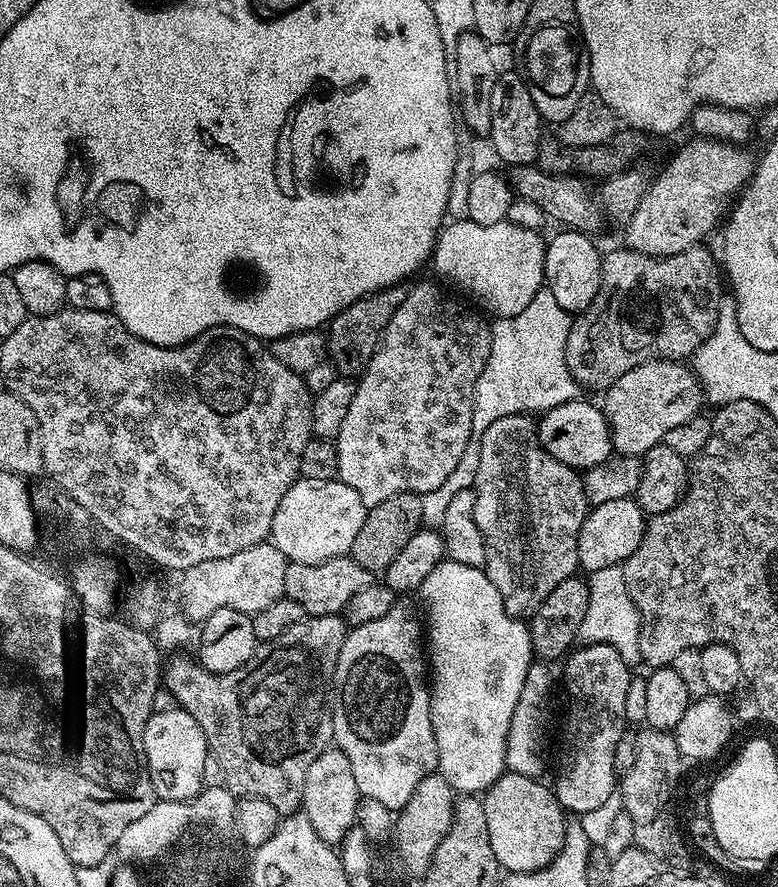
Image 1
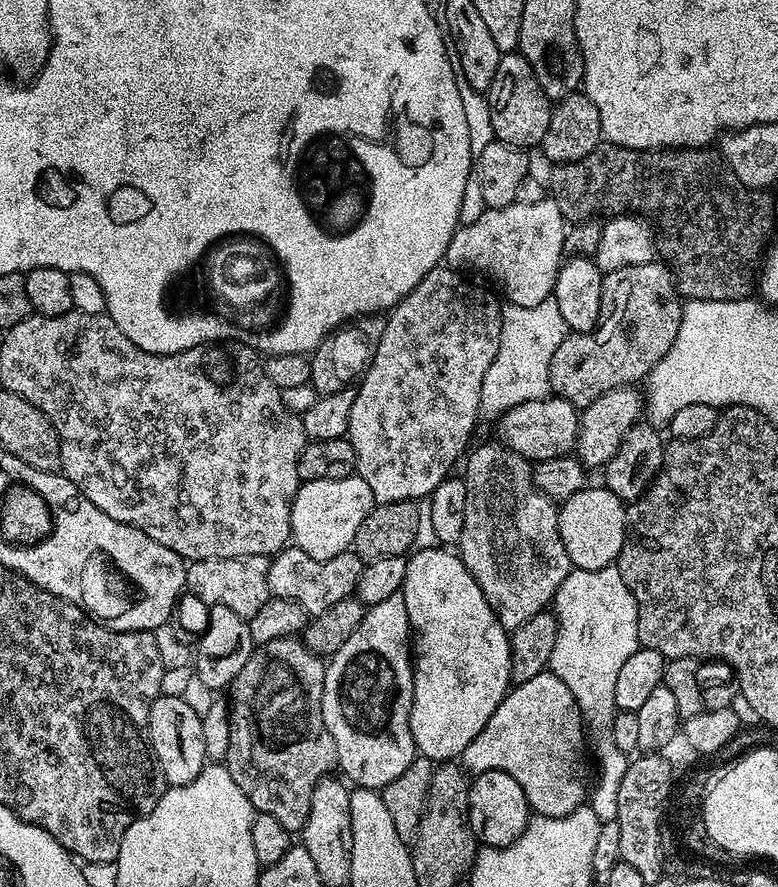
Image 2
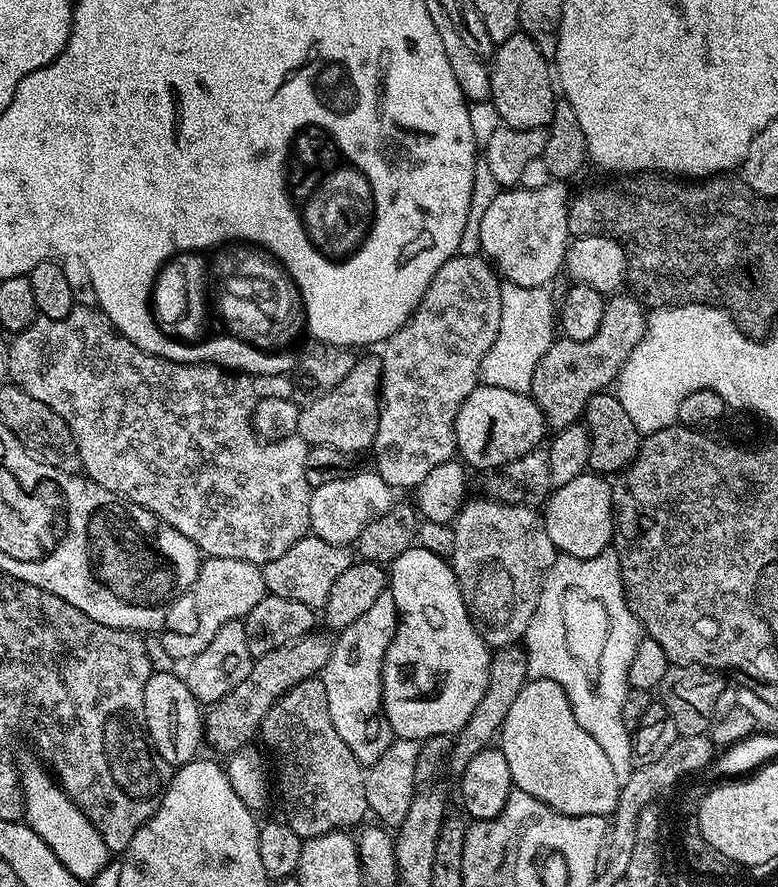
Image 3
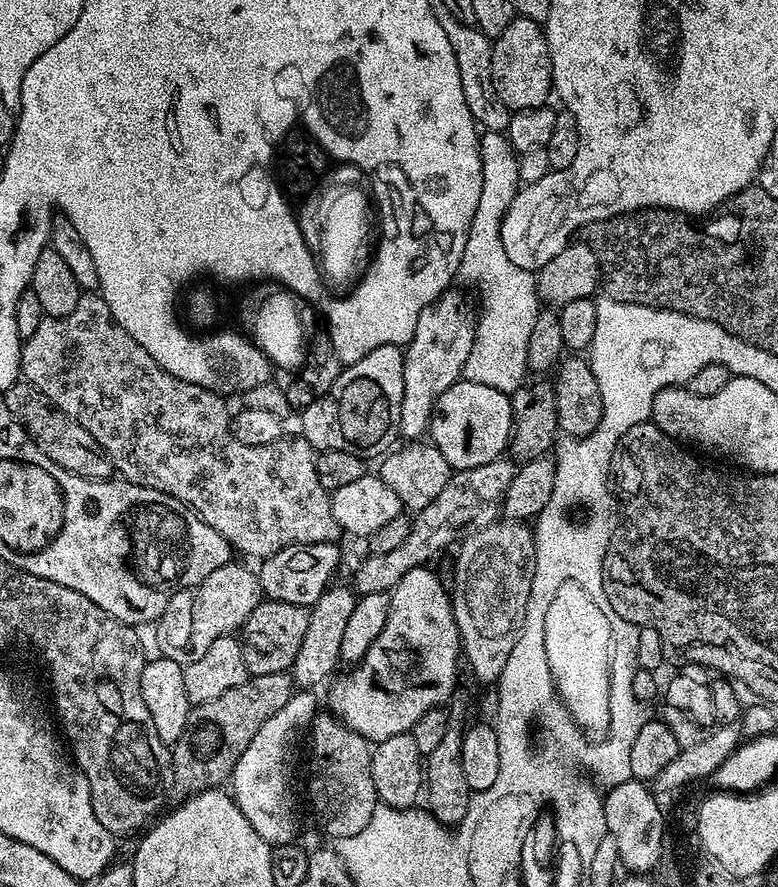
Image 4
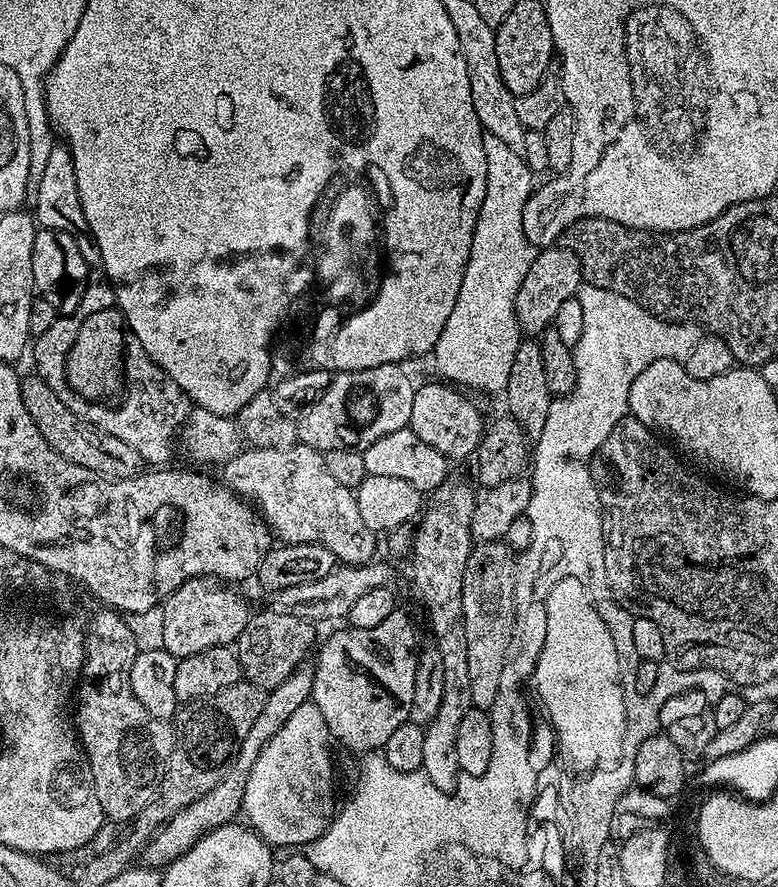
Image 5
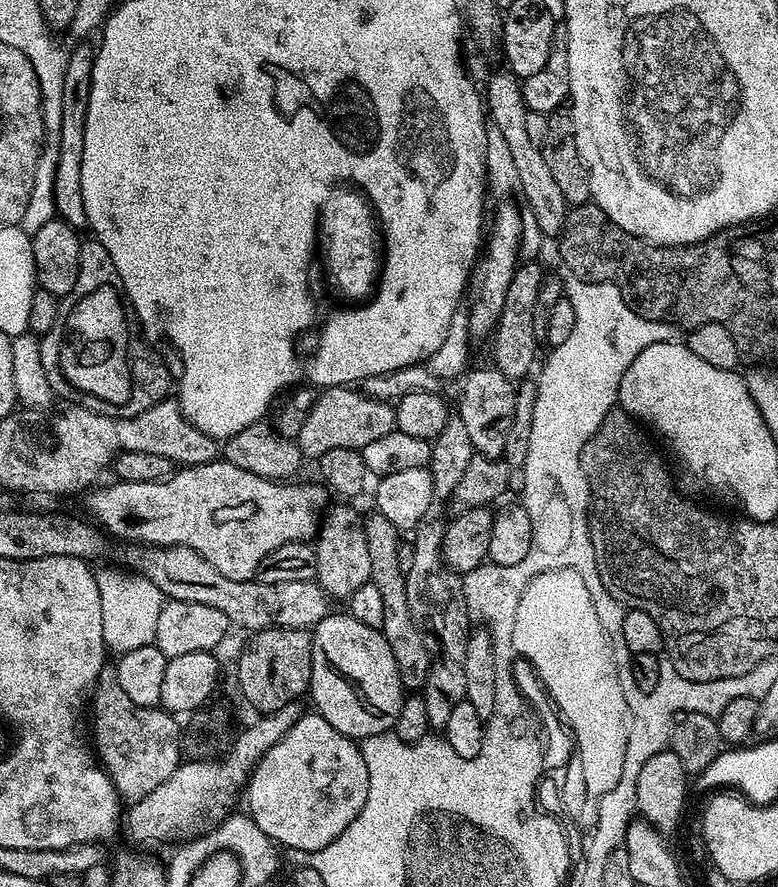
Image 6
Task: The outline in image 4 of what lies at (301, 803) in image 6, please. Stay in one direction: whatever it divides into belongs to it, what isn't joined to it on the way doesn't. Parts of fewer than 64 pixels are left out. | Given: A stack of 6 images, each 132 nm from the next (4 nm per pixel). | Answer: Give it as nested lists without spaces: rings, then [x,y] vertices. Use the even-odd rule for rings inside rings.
[[[312,690],[293,691],[290,702],[258,726],[258,734],[250,738],[232,771],[231,798],[257,834],[271,846],[291,844],[297,839],[296,800],[292,797],[292,747],[296,744],[296,731],[307,729],[318,715],[316,695]]]

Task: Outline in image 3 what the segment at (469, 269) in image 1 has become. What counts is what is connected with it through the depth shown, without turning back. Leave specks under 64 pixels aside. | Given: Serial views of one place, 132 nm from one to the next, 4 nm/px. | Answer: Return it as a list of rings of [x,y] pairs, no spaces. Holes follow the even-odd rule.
[[[551,182],[541,189],[526,189],[519,186],[511,190],[497,191],[494,202],[486,209],[480,227],[480,252],[494,265],[497,273],[507,283],[531,288],[543,288],[554,274],[562,271],[564,255],[568,252],[568,205],[569,185],[564,182]]]

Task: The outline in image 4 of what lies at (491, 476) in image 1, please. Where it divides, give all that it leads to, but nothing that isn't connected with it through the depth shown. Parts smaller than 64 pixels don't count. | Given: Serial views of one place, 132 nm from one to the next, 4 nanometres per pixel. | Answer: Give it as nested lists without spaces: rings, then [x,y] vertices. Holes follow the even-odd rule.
[[[497,519],[496,523],[486,526],[477,532],[470,532],[459,541],[460,553],[456,556],[456,569],[450,580],[450,599],[452,613],[458,626],[460,646],[466,668],[478,679],[489,686],[500,679],[502,669],[510,658],[510,650],[514,650],[514,642],[518,642],[518,630],[522,630],[522,622],[526,618],[526,602],[530,598],[530,582],[534,582],[534,538],[532,528],[518,520]]]

